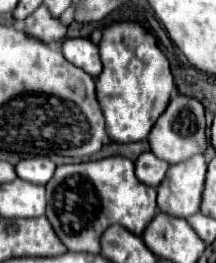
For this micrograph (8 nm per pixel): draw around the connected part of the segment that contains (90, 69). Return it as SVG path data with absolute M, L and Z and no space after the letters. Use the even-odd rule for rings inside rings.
M84 37L66 39L62 43L62 53L64 53L66 61L70 61L72 65L84 69L92 77L100 75L102 61L98 57L98 47L90 39L84 39Z

